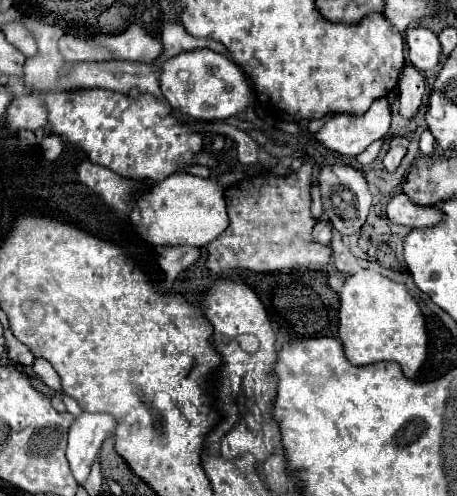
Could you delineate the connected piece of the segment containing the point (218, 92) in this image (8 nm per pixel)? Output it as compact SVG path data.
M212 49L182 51L162 63L160 89L168 103L192 121L218 121L228 119L248 105L254 105L254 95L246 83L242 69Z

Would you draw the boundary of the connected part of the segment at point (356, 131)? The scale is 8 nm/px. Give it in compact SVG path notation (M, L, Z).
M376 99L364 115L336 115L330 117L322 129L314 134L314 139L330 151L340 155L356 157L368 145L382 139L390 129L390 105L388 101Z

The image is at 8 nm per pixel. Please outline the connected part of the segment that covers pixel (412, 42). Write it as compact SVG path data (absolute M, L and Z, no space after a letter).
M408 27L406 29L406 45L410 63L420 71L430 71L440 63L440 41L438 37L424 27Z

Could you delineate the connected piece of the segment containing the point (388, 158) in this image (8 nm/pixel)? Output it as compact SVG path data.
M392 147L392 149L388 149L388 153L382 159L386 171L396 171L396 167L400 165L400 161L402 161L404 155L406 155L406 149L404 147Z

